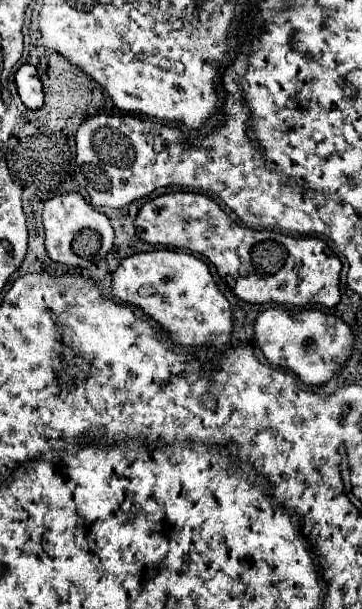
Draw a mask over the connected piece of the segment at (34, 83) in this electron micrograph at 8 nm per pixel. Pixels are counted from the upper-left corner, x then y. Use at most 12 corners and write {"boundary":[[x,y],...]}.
{"boundary":[[34,65],[18,69],[16,89],[28,109],[44,105],[42,83]]}

